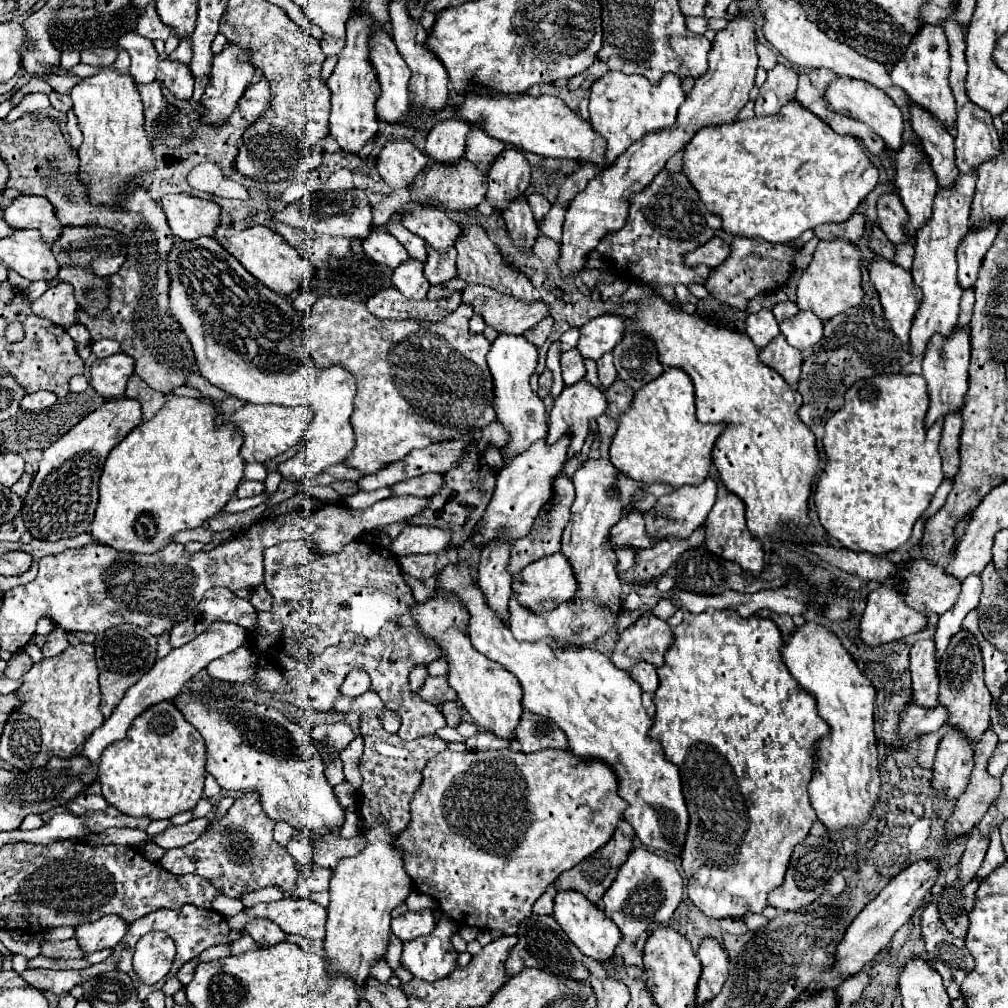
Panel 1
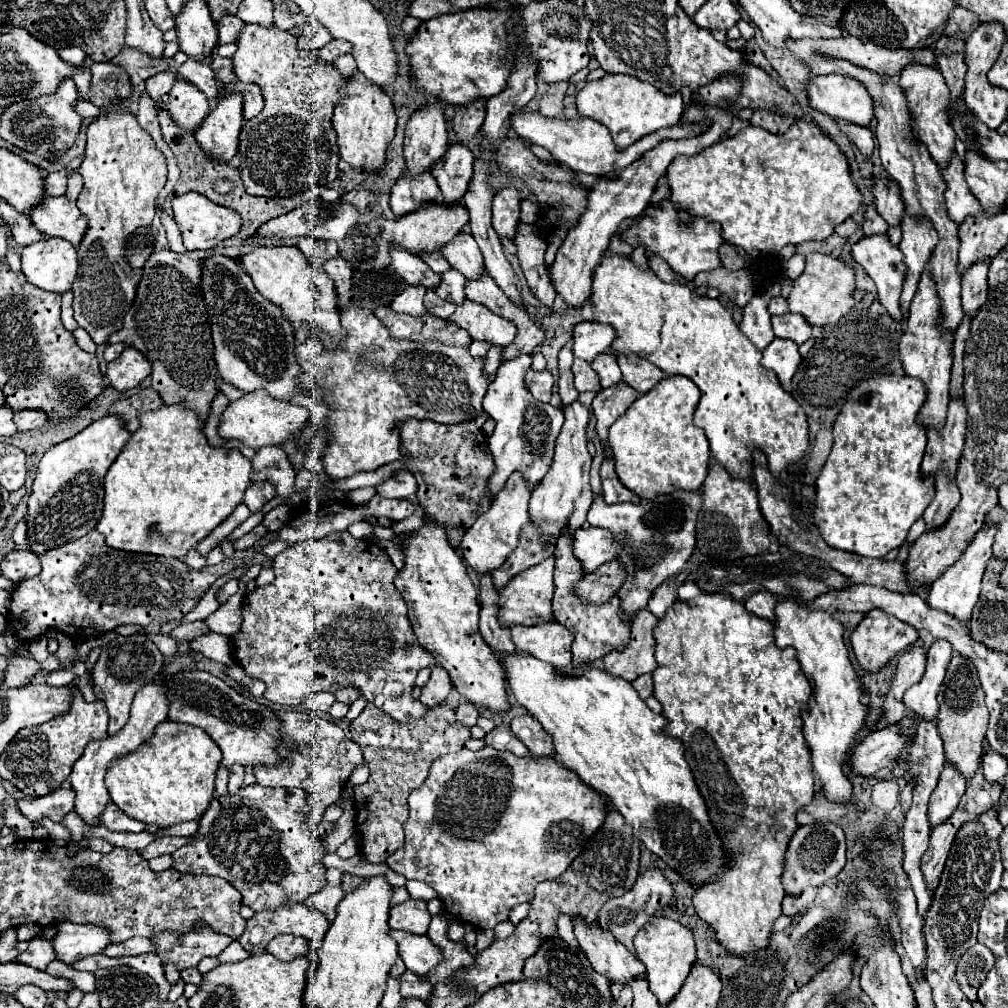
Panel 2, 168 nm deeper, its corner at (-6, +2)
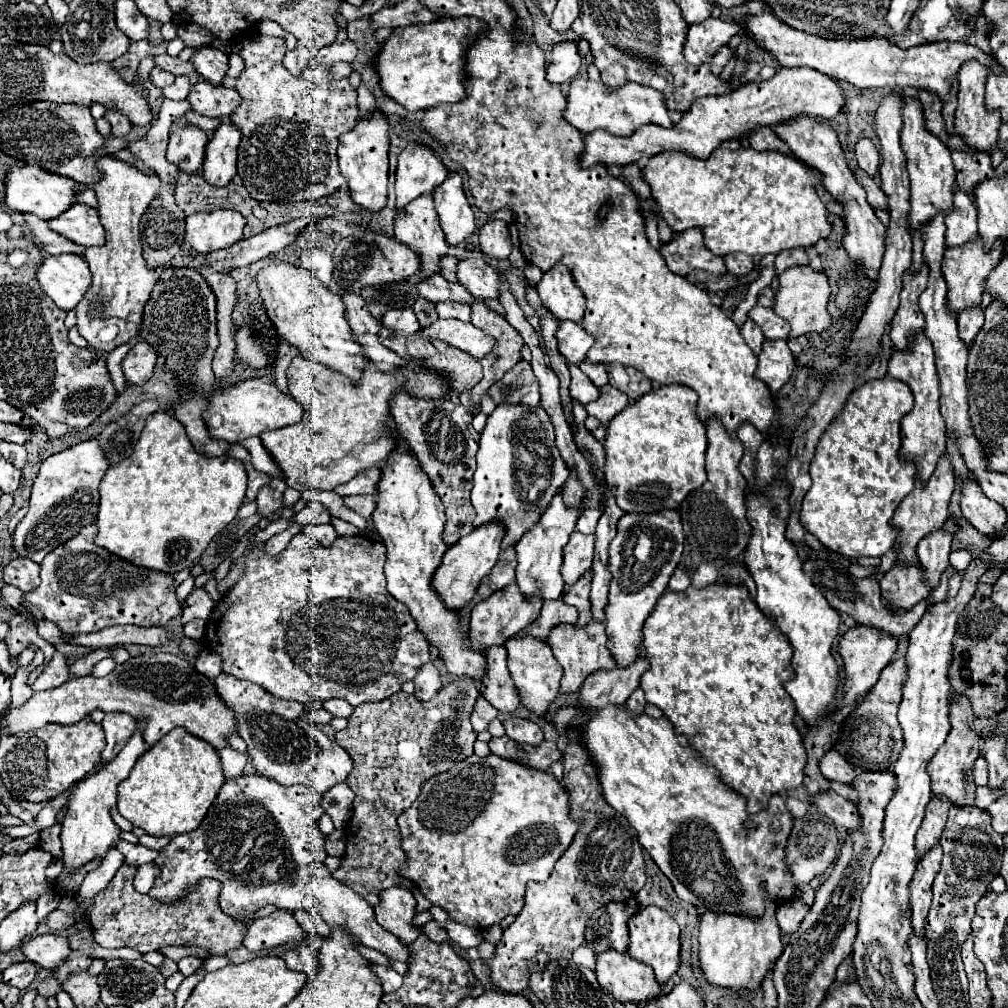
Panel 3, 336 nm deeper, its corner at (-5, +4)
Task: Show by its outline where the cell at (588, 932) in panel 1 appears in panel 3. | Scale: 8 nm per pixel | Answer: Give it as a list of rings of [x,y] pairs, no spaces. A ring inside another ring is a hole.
[[[615,950],[599,954],[595,974],[601,988],[611,992],[613,998],[623,1004],[645,1004],[665,994],[655,980],[653,968],[629,958],[629,954],[619,954]]]

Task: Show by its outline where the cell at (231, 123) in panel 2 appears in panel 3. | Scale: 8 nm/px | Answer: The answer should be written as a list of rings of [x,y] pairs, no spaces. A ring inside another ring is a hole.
[[[221,124],[207,144],[203,178],[213,186],[227,186],[237,174],[237,146],[241,132],[231,124]]]

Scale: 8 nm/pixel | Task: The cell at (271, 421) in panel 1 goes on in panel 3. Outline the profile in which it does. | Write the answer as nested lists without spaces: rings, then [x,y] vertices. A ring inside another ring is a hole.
[[[247,378],[247,380],[235,382],[211,394],[209,406],[203,412],[203,422],[211,438],[219,438],[219,440],[227,440],[229,444],[237,444],[265,430],[275,430],[275,428],[283,428],[289,424],[297,424],[301,416],[303,416],[301,404],[297,404],[291,396],[283,394],[273,382],[263,380],[263,378]]]

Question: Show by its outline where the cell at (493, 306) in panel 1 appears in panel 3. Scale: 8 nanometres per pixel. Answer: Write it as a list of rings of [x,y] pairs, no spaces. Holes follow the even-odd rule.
[[[437,320],[427,328],[421,328],[417,332],[419,338],[437,338],[453,348],[459,348],[467,352],[469,356],[481,360],[493,346],[493,338],[483,334],[479,328],[475,328],[471,322],[461,322],[461,320]]]

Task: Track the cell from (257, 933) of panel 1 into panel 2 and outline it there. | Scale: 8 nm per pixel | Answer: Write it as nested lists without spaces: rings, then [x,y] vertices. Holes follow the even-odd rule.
[[[282,934],[270,940],[270,944],[266,946],[266,952],[274,954],[278,960],[294,960],[296,956],[308,952],[308,940],[300,936]]]

